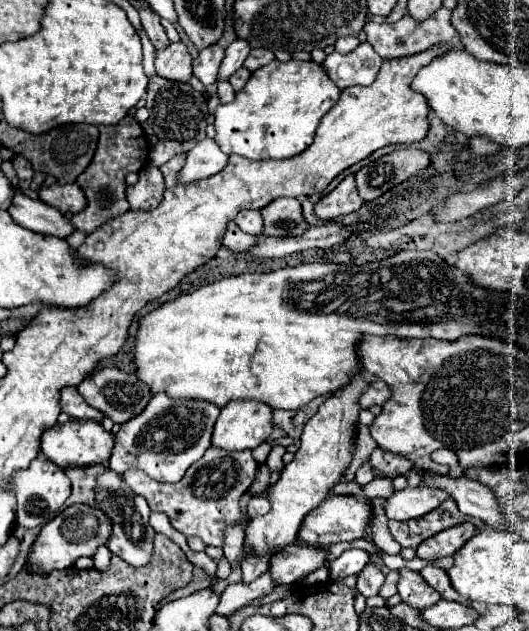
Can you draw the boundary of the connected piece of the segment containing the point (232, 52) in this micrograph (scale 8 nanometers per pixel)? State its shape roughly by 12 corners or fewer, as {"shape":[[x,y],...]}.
{"shape":[[236,38],[228,48],[218,78],[228,80],[242,68],[250,42]]}

